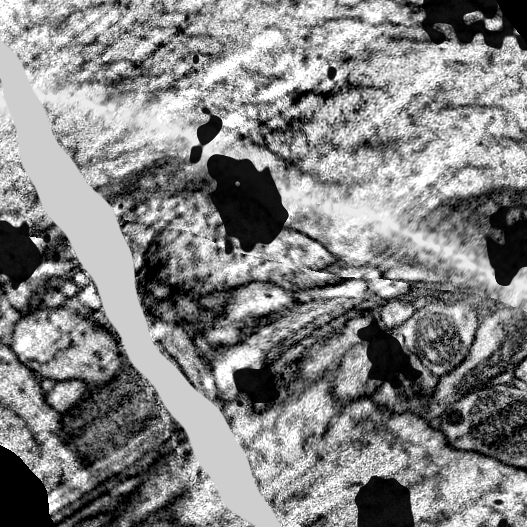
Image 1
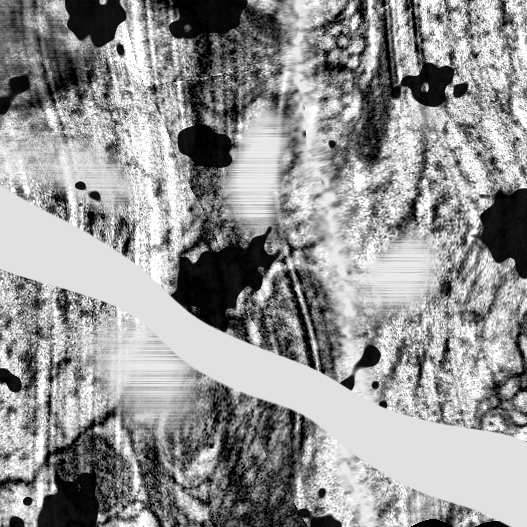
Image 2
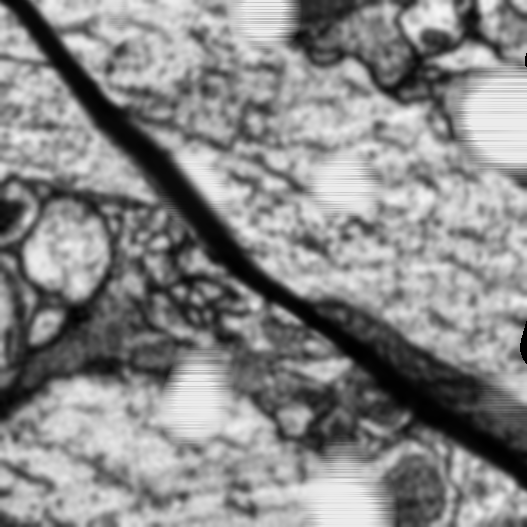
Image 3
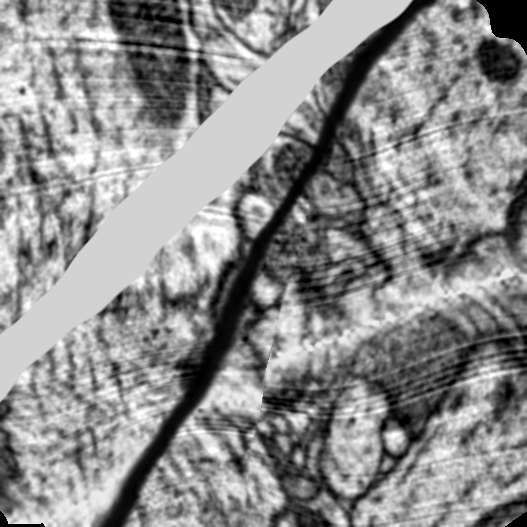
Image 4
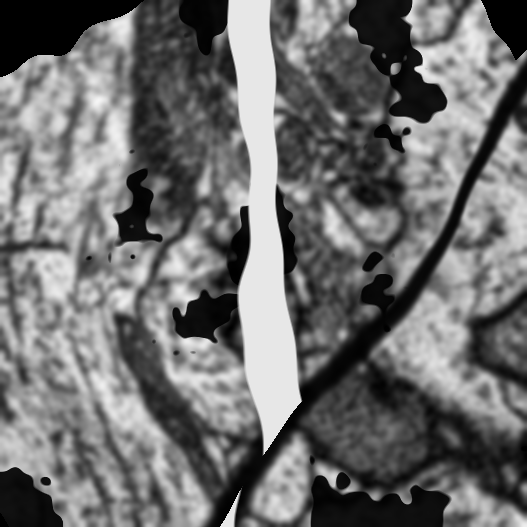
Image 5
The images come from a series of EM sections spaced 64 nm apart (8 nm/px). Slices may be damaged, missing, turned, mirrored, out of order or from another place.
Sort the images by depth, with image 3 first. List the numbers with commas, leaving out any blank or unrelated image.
3, 2, 5, 1, 4

